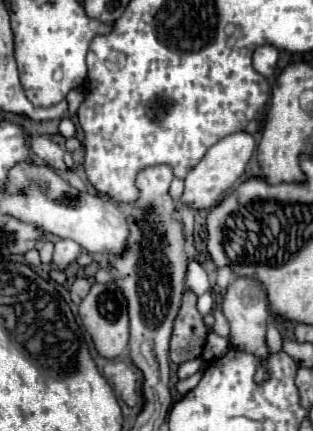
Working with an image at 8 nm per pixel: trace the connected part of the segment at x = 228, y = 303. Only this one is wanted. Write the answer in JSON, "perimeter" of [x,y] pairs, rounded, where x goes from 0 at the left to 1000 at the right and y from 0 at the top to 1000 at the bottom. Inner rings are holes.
{"perimeter":[[[744,647],[744,657],[725,671],[725,684],[712,689],[712,726],[738,749],[738,782],[732,796],[770,814],[808,819],[834,842],[815,865],[815,884],[853,884],[859,879],[859,856],[847,852],[847,838],[859,833],[859,805],[853,805],[853,735],[859,735],[859,712],[853,712],[853,689],[821,647]]]}

